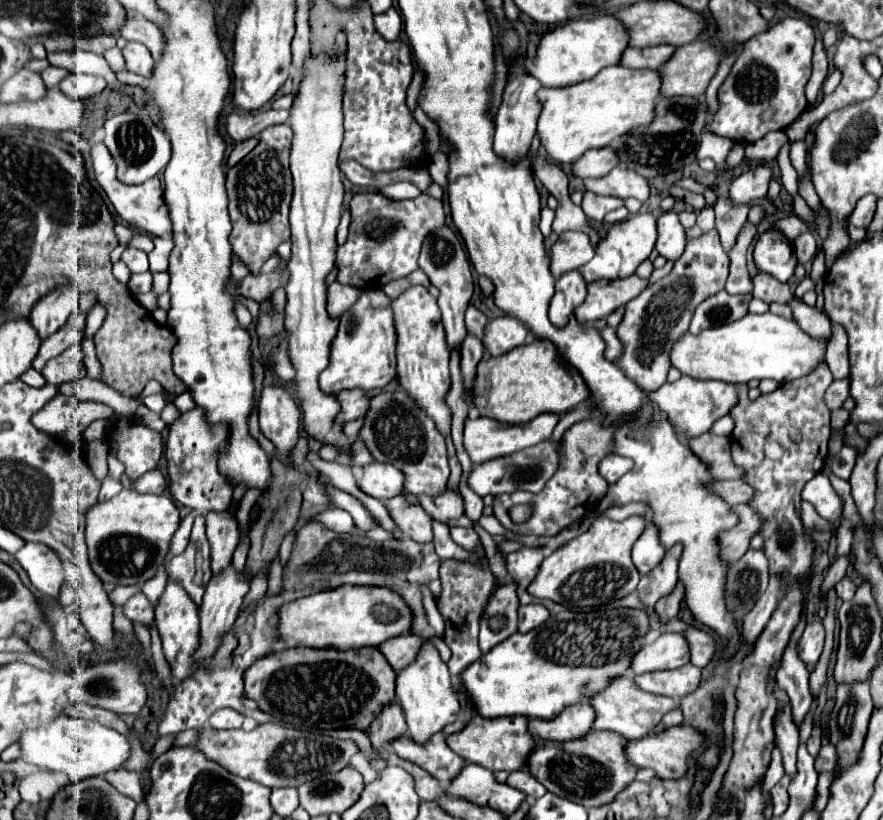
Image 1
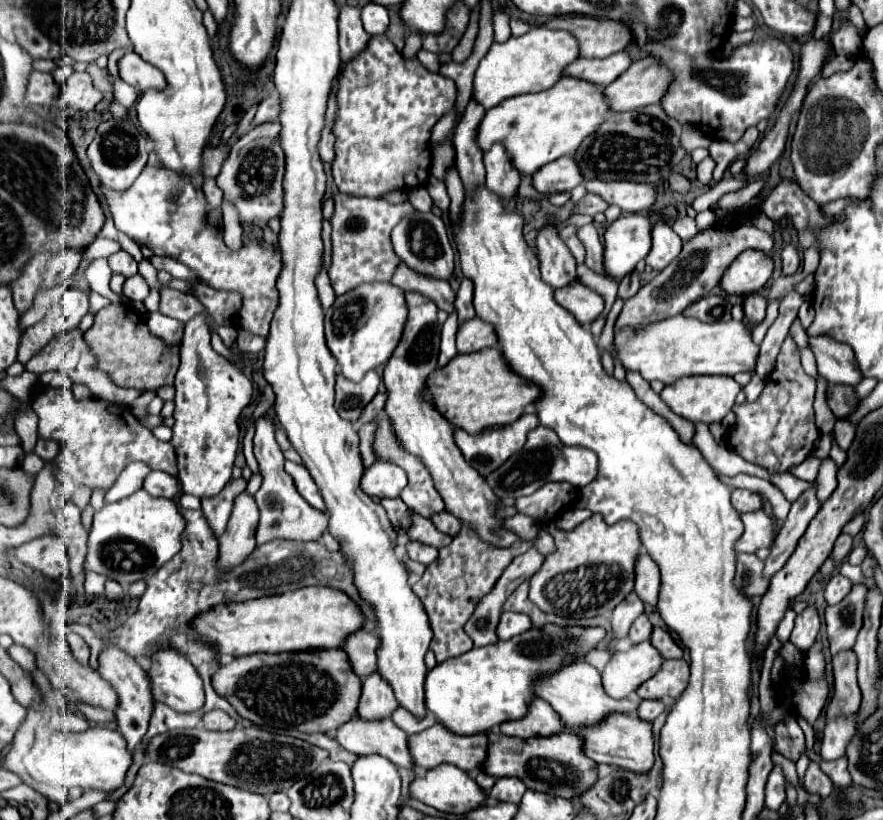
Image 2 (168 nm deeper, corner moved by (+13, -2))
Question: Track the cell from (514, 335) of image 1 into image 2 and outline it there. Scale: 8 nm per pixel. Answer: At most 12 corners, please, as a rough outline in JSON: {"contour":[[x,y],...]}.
{"contour":[[480,318],[458,328],[460,354],[498,346],[496,328]]}

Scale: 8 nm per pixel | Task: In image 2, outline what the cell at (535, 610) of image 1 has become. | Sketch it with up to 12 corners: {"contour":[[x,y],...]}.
{"contour":[[502,612],[498,638],[506,640],[532,626],[526,614]]}

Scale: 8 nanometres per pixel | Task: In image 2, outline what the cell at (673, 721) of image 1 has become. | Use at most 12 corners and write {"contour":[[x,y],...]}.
{"contour":[[642,700],[638,716],[654,722],[664,712],[662,700]]}

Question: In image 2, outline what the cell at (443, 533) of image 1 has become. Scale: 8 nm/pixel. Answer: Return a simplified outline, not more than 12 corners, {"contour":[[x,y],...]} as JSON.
{"contour":[[384,498],[388,512],[398,538],[412,526],[414,510],[400,498]]}

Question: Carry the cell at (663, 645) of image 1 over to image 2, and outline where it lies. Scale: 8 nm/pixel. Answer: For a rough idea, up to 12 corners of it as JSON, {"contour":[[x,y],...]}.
{"contour":[[652,642],[614,652],[602,672],[612,698],[630,696],[660,670]]}

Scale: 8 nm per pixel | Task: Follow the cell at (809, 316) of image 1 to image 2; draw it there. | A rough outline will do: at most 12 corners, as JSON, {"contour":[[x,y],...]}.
{"contour":[[828,334],[808,336],[818,374],[856,386],[862,380],[854,352]]}

